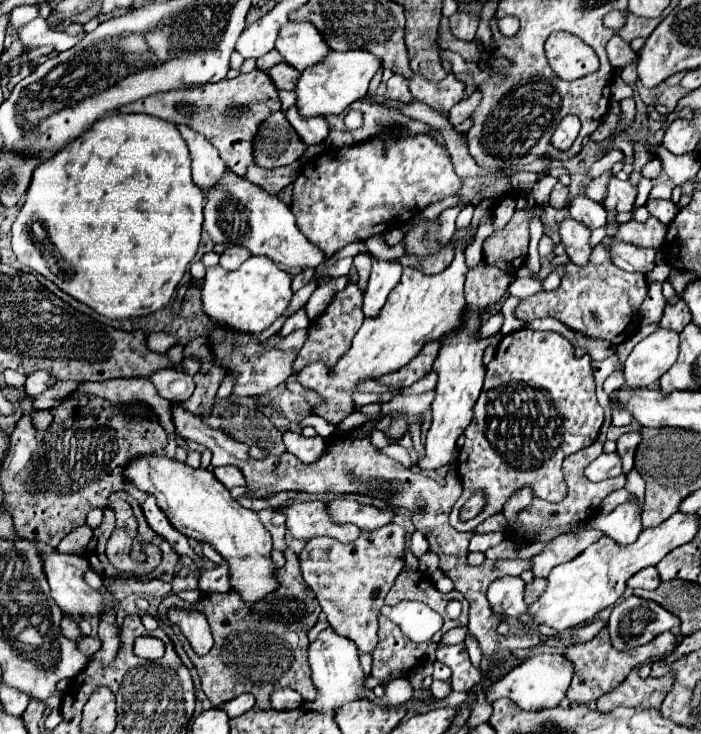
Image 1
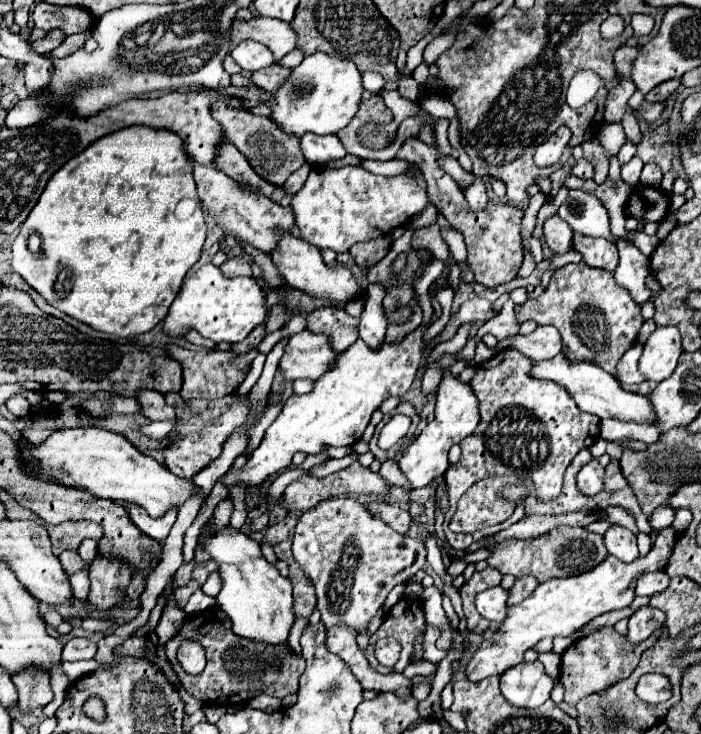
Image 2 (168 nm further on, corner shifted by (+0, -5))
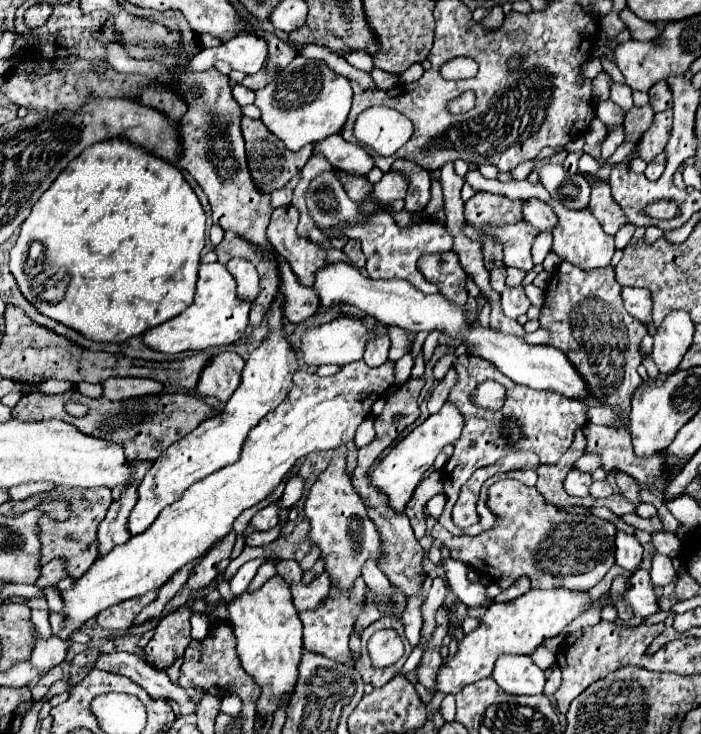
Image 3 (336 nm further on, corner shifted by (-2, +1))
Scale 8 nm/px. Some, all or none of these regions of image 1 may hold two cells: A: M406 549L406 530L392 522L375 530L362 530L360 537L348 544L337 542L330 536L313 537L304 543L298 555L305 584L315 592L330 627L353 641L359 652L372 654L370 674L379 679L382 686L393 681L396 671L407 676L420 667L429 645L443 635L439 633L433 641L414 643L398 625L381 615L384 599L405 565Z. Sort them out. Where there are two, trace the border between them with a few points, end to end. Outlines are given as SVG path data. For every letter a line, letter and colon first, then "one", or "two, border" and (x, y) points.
A: two, border (381, 615), (377, 619), (378, 640), (372, 653)

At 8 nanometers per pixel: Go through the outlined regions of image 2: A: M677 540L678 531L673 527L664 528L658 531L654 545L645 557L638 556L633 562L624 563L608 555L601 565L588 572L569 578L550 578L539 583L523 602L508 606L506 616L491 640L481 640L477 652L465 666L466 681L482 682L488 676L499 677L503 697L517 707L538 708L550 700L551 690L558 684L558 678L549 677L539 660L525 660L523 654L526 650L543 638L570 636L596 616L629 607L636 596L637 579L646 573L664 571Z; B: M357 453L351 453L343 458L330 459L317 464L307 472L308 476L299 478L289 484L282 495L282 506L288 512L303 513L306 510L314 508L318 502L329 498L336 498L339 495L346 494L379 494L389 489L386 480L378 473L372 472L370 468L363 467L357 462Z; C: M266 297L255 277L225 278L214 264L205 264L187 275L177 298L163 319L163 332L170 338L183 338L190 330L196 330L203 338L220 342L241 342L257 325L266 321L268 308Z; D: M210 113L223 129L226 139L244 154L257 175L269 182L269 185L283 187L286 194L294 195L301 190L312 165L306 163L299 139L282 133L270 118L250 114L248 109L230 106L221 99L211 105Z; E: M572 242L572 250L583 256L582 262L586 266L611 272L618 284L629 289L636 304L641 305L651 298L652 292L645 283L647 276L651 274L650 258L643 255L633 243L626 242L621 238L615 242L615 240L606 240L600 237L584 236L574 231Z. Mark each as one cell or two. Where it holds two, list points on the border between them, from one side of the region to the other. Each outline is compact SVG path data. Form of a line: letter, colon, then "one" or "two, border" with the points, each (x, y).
A: two, border (524, 660), (509, 667), (499, 677)
B: two, border (356, 462), (329, 473), (325, 477), (307, 476)
C: one
D: two, border (306, 163), (301, 165), (284, 182), (283, 186)
E: two, border (616, 242), (618, 262), (612, 273)

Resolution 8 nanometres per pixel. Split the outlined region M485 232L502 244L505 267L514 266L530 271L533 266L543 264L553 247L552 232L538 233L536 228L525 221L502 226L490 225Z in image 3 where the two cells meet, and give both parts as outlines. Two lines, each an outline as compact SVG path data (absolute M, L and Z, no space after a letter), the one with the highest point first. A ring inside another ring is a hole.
M520 221L502 226L490 225L489 230L485 232L502 244L505 267L514 266L524 271L530 271L533 268L531 247L538 231L531 227L531 224Z
M540 232L536 235L532 243L531 249L531 259L533 260L533 265L538 266L543 264L546 256L551 251L553 243L553 233L552 232Z

